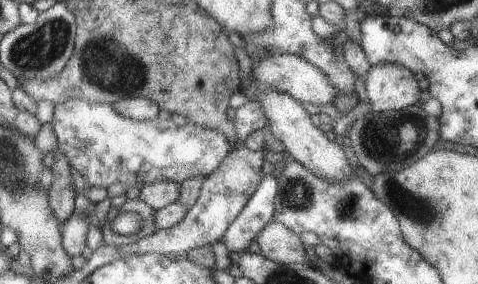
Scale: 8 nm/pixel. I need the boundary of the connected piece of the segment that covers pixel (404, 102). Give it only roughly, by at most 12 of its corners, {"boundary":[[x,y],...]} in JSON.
{"boundary":[[398,63],[372,66],[364,82],[373,111],[406,110],[422,89]]}

